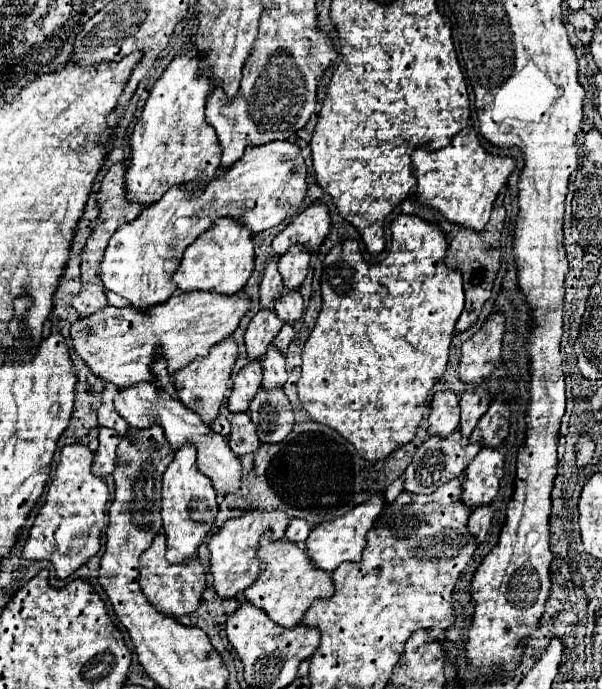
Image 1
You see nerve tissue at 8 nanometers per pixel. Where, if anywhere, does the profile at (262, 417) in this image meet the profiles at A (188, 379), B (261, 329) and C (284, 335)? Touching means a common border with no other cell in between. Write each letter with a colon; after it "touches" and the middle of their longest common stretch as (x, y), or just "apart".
A: apart
B: apart
C: apart

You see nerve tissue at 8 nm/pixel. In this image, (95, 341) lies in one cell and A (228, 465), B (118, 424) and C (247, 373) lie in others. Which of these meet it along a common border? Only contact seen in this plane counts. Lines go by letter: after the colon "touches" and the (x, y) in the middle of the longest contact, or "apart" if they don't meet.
A: touches (137, 384)
B: touches (113, 384)
C: apart

